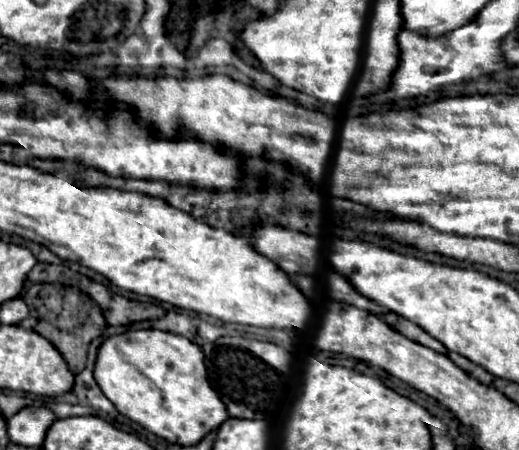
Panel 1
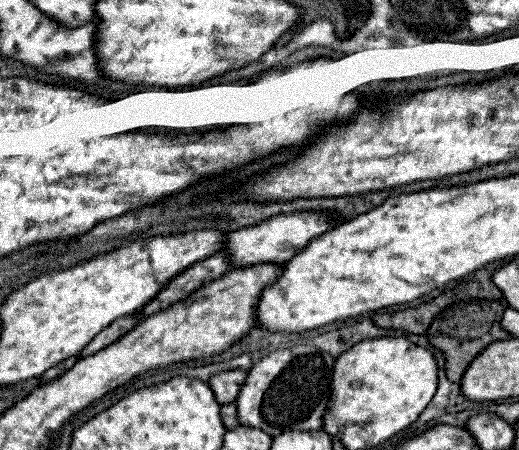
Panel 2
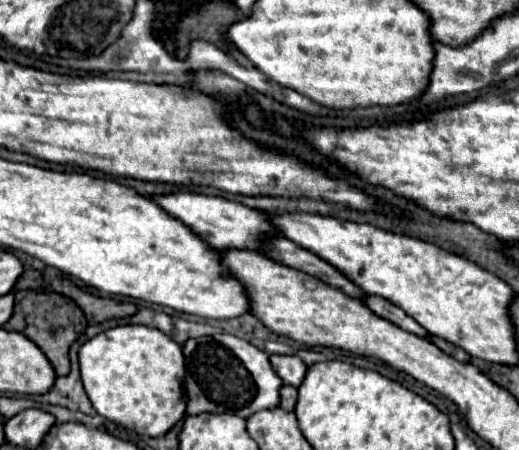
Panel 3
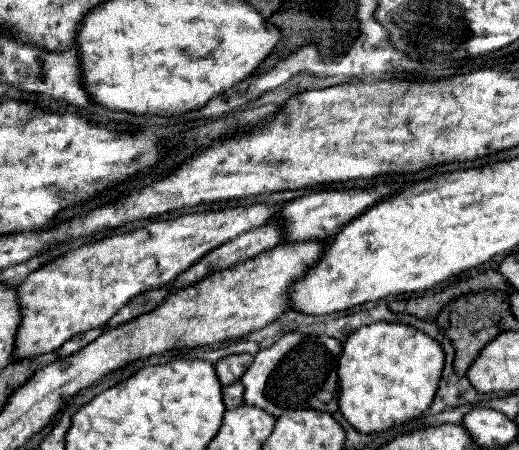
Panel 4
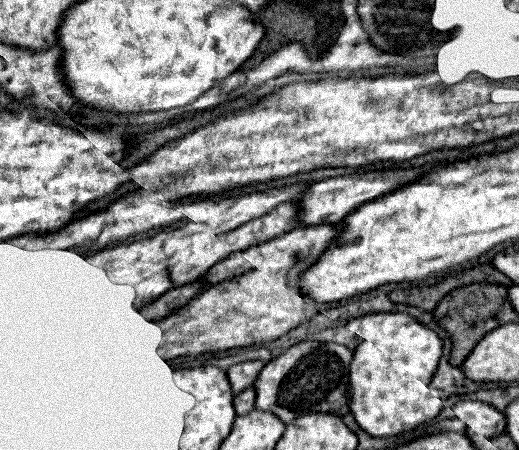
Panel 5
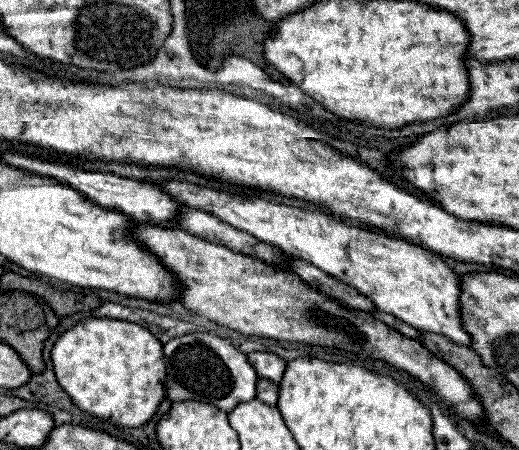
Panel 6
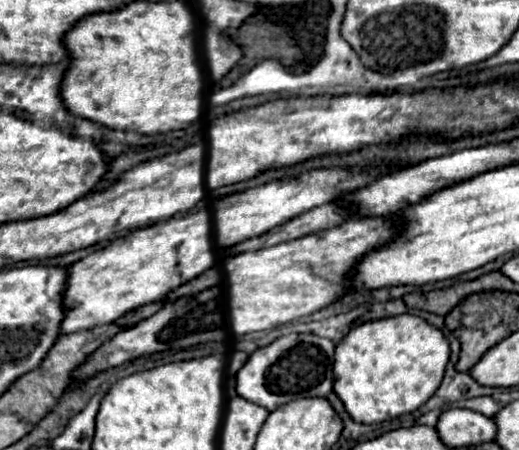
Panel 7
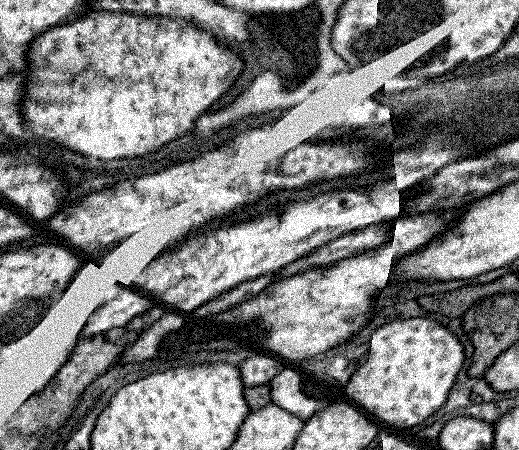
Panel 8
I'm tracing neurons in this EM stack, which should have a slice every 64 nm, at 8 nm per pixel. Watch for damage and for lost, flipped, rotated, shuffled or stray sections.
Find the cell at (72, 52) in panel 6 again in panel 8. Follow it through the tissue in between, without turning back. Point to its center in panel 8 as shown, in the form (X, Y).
(416, 4)

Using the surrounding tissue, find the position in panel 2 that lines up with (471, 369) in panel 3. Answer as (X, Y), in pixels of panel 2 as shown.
(49, 382)

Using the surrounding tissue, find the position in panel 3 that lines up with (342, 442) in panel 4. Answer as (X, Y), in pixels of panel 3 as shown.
(176, 442)

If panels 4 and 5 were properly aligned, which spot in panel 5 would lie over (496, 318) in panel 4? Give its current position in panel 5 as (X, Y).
(487, 310)

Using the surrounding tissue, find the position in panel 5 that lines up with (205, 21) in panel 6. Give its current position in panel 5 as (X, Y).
(316, 13)

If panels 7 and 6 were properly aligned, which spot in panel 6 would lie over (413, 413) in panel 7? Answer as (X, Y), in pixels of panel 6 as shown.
(81, 412)

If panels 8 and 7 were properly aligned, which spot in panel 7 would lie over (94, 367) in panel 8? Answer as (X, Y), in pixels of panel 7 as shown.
(91, 354)

